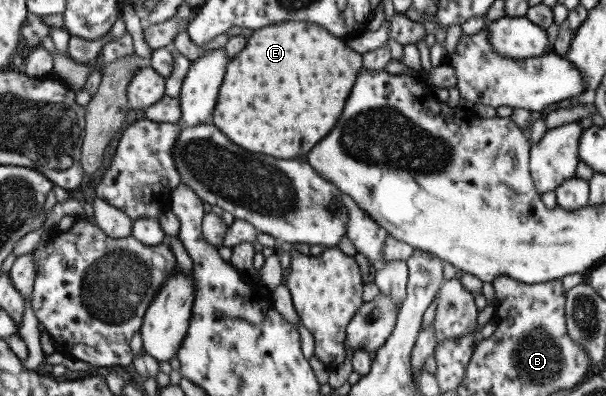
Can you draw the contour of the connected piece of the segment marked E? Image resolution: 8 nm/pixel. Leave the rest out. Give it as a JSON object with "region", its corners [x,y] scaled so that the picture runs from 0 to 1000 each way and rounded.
{"region":[[[472,51],[417,76],[406,116],[375,157],[347,311],[376,343],[380,359],[413,384],[472,404],[505,389],[558,303],[587,182],[596,174],[596,146],[594,134],[571,114],[569,98],[551,96],[515,56]]]}

